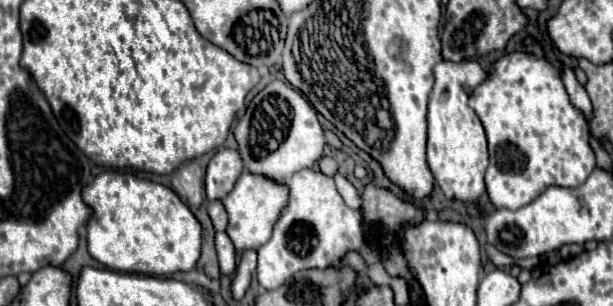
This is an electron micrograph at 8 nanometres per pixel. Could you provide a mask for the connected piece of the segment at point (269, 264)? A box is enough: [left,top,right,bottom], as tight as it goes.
[257,170,369,290]

